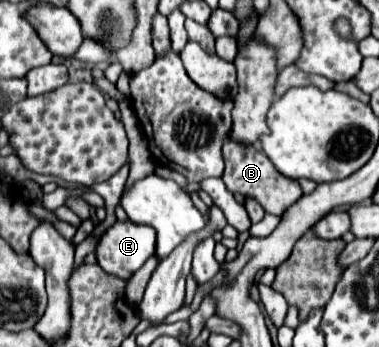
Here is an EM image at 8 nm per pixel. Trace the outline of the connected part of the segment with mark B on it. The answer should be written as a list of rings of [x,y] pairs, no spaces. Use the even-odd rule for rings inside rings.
[[[231,135],[225,139],[223,159],[225,159],[223,181],[225,181],[227,189],[231,193],[241,193],[249,199],[255,199],[265,209],[265,213],[283,215],[285,209],[289,209],[303,195],[303,189],[299,189],[299,181],[283,177],[259,149],[255,149],[253,145],[235,143],[231,139]]]

